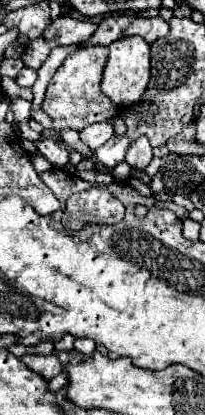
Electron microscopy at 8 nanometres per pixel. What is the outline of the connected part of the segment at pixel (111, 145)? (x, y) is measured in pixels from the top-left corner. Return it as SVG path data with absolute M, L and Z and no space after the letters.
M113 136L111 140L107 140L103 146L99 146L99 150L95 150L95 158L99 164L103 164L105 168L115 168L119 162L123 162L125 152L129 148L129 138L127 136Z

